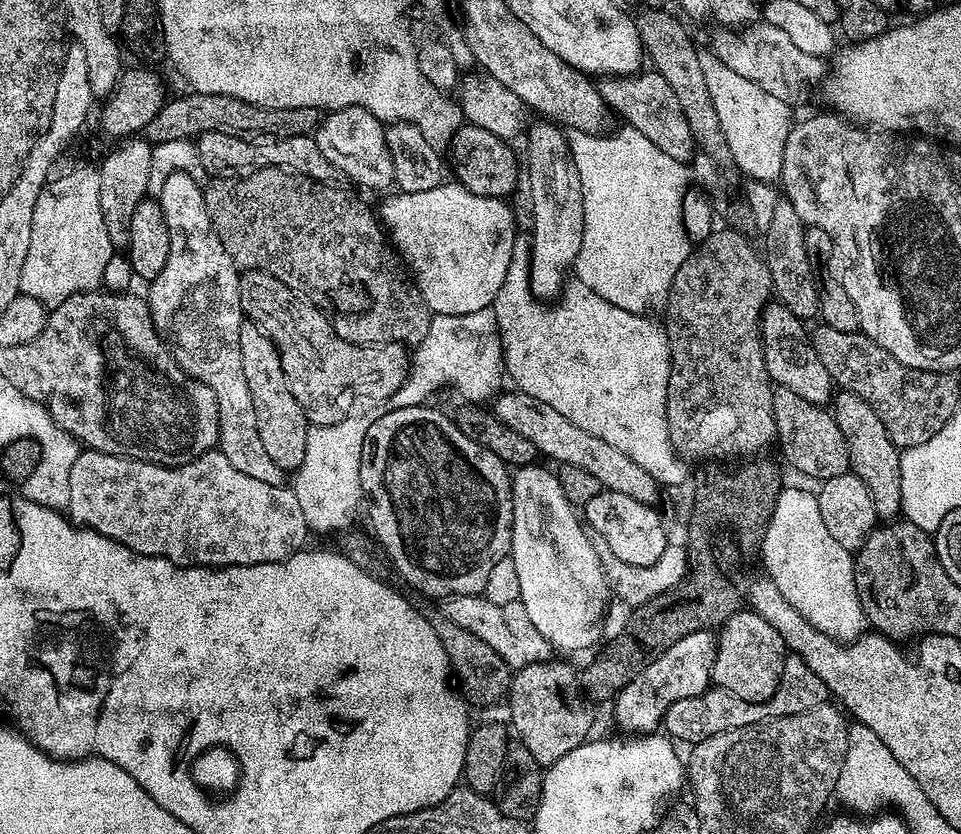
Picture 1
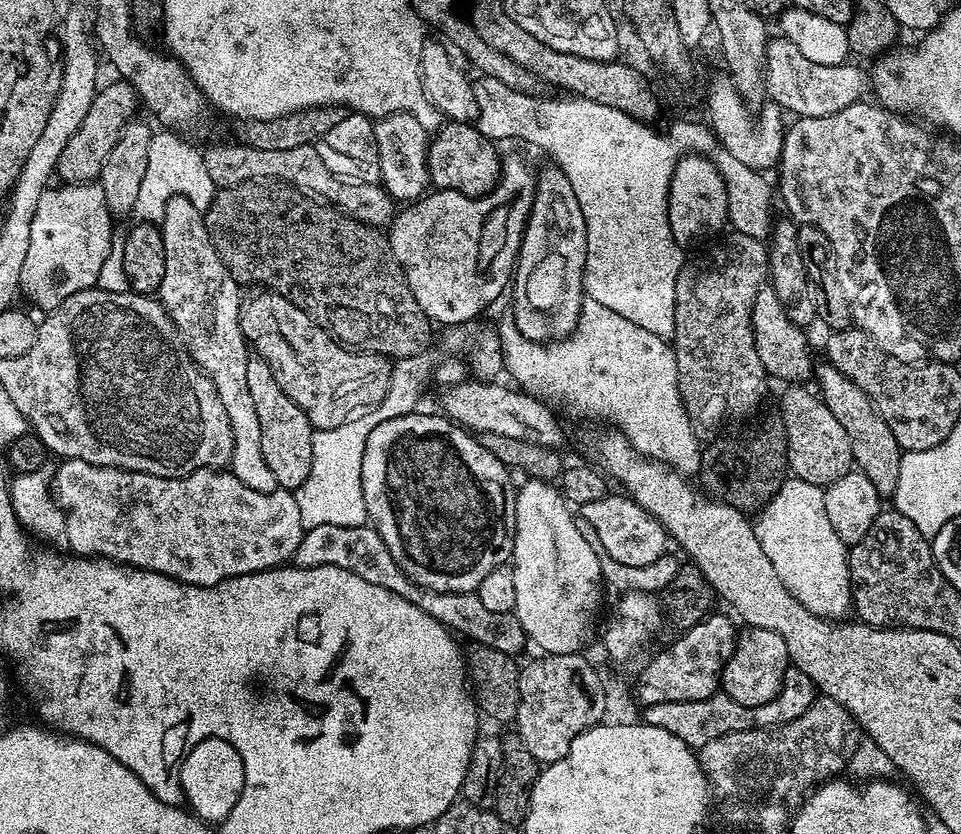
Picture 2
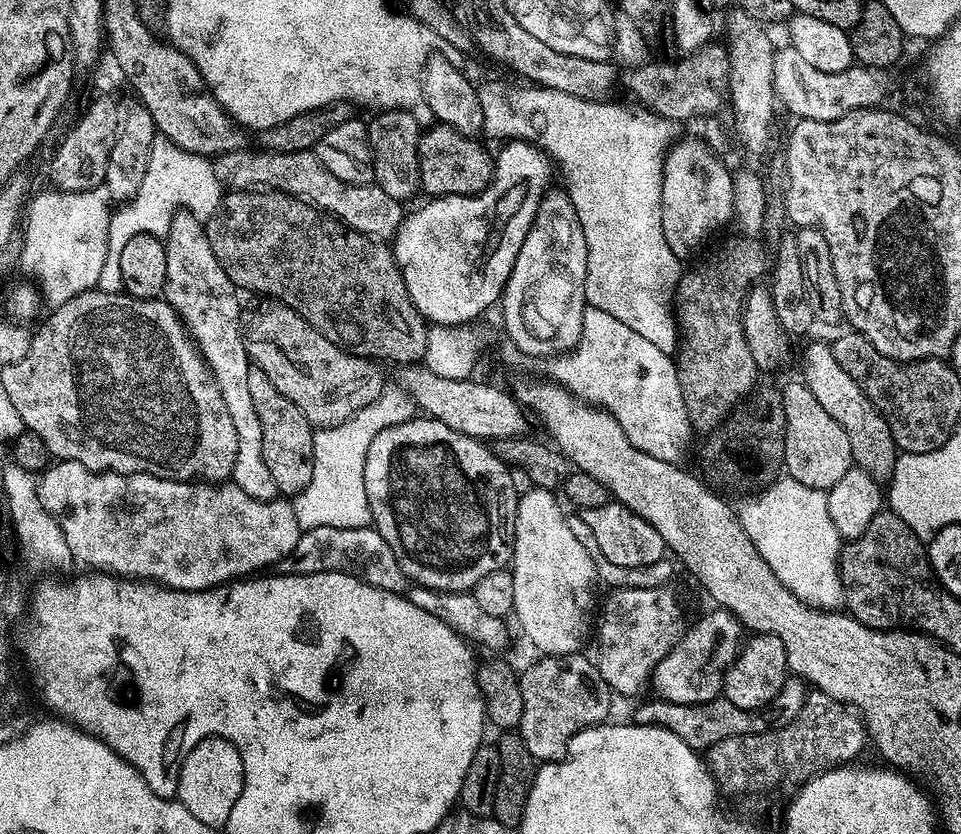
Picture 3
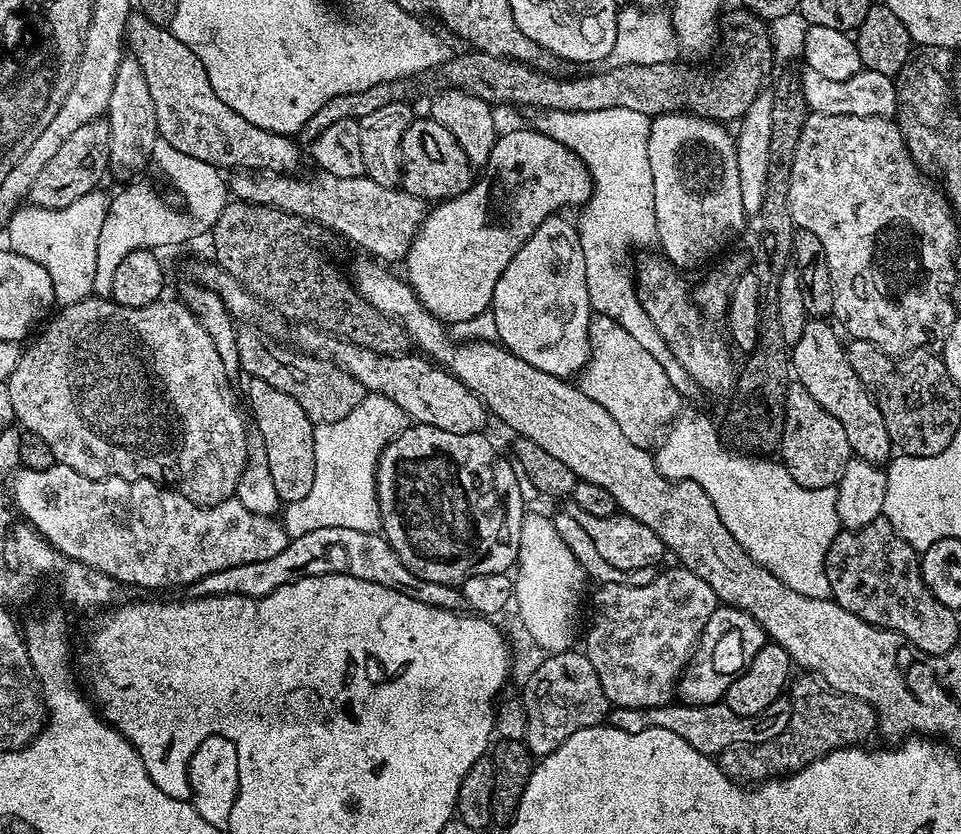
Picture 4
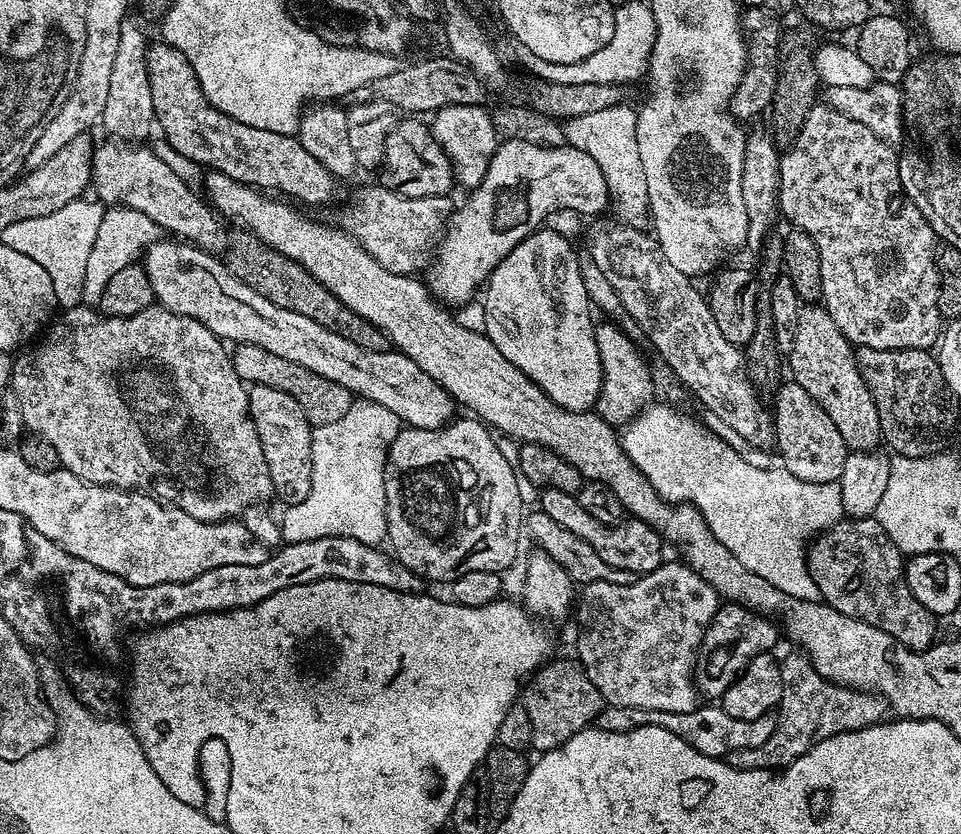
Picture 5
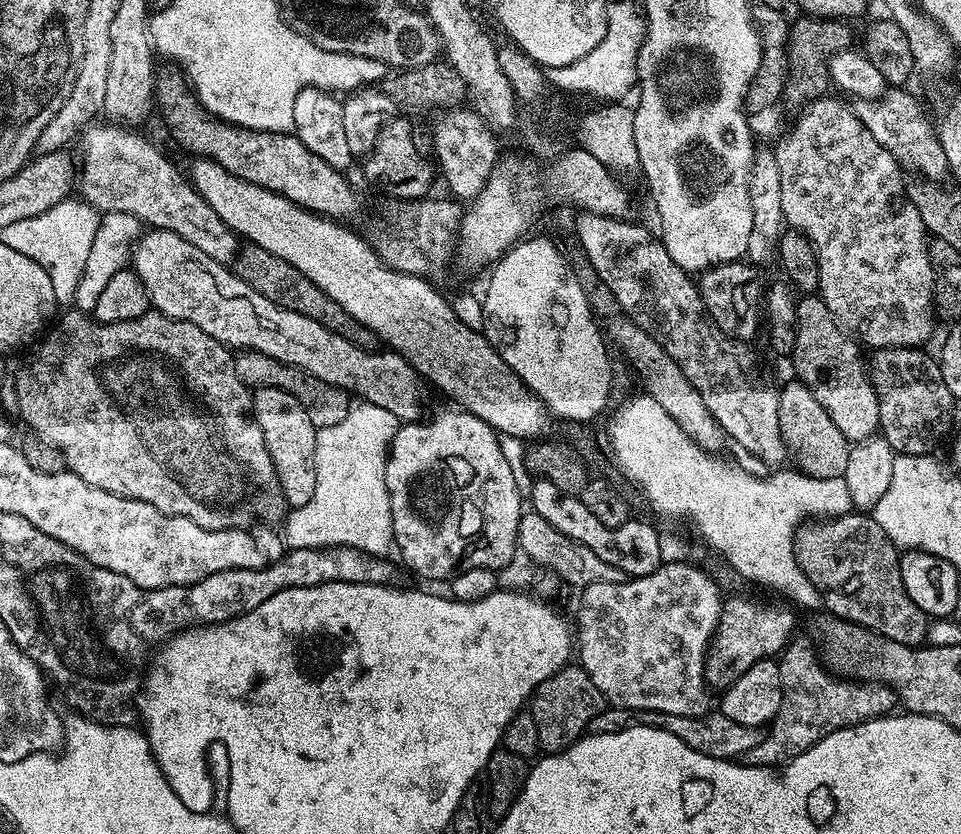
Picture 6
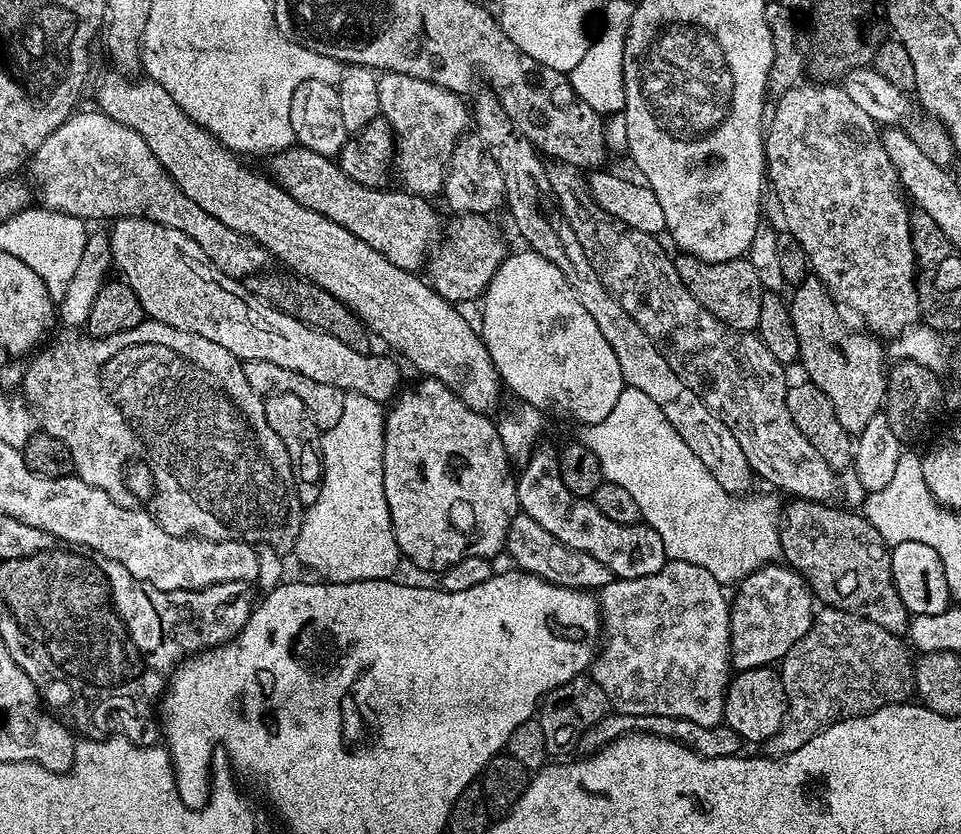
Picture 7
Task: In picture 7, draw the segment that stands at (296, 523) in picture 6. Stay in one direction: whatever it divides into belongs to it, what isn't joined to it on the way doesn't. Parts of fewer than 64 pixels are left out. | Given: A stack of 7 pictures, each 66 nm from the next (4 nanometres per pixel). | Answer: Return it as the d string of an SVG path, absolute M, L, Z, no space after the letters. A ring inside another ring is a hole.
M349 392L342 402L342 418L338 418L338 426L327 429L320 441L324 475L320 482L318 502L307 505L294 553L306 567L313 568L320 575L317 577L333 584L349 584L355 580L386 580L395 577L396 567L402 564L384 489L385 415L381 401L366 398L366 394Z

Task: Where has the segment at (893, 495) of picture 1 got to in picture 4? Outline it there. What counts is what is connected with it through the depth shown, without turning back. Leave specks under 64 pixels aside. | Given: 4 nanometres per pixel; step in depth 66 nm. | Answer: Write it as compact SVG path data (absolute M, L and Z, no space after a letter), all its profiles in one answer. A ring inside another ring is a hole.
M812 318L805 324L802 338L798 338L798 342L790 348L791 371L795 379L810 390L810 398L814 398L822 410L834 414L834 418L842 422L853 457L871 464L887 465L894 455L894 445L886 430L886 422L872 396L862 386L858 374L854 374L845 341L836 337L835 330L828 323L824 318Z

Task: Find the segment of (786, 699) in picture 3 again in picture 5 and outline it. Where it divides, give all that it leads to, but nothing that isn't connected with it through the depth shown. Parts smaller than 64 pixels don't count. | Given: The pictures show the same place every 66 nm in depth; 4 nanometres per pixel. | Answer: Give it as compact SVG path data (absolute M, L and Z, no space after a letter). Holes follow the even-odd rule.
M610 704L598 713L594 724L595 727L607 732L629 732L642 726L658 726L670 730L670 734L678 734L678 738L682 738L682 742L694 746L694 750L698 750L698 754L727 758L731 752L762 746L762 742L766 742L766 738L770 738L770 734L774 734L776 716L769 714L762 718L743 720L742 718L730 718L730 714L726 714L726 710L719 706L713 706L713 708L697 706L692 712L678 714L677 712L642 710L641 708Z

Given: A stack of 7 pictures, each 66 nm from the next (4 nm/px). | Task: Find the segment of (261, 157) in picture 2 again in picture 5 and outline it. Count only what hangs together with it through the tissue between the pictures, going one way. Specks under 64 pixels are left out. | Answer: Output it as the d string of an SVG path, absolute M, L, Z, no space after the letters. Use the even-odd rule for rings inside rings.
M383 186L368 188L353 204L348 204L337 214L335 223L347 232L360 247L383 267L401 274L416 274L424 255L436 239L441 239L453 215L448 196L406 198Z

